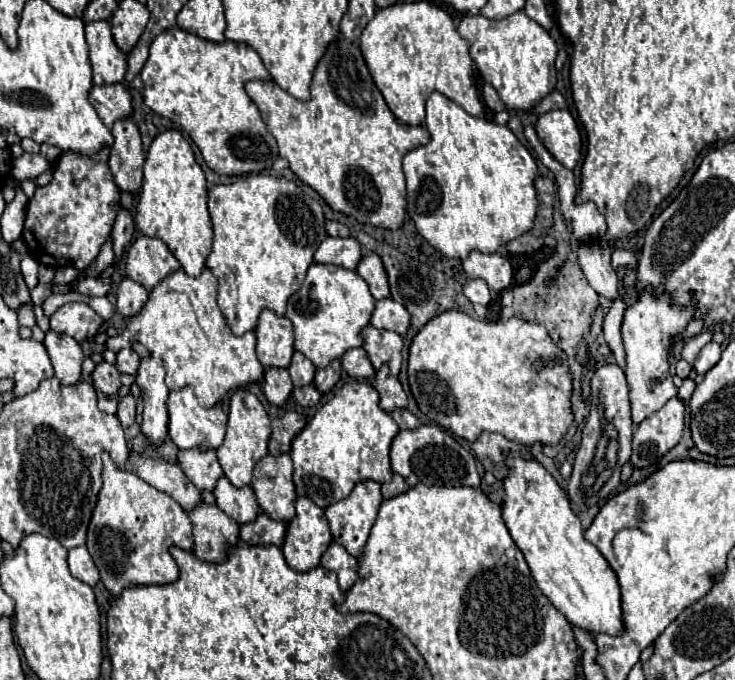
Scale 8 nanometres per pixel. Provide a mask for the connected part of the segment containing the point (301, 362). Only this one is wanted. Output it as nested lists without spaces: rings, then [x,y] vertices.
[[[296,351],[294,357],[292,357],[292,363],[290,363],[288,371],[290,371],[294,387],[302,387],[302,385],[312,385],[316,367],[314,367],[314,363],[310,359],[306,359],[302,353]]]

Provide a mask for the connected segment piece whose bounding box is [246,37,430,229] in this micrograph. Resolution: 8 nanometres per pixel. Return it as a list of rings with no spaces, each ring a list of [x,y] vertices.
[[[336,39],[320,59],[312,79],[312,99],[300,101],[282,91],[274,81],[250,81],[246,93],[256,103],[268,131],[276,137],[280,157],[288,159],[294,175],[310,185],[332,211],[354,217],[356,221],[372,227],[400,229],[406,217],[406,185],[402,173],[402,157],[420,145],[430,141],[426,127],[400,125],[394,113],[388,109],[382,93],[376,89],[360,47],[346,39]]]

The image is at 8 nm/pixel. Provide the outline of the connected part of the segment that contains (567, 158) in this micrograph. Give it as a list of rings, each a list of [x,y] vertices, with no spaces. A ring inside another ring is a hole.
[[[548,111],[540,115],[536,133],[550,155],[566,169],[574,169],[582,157],[582,137],[570,111]]]

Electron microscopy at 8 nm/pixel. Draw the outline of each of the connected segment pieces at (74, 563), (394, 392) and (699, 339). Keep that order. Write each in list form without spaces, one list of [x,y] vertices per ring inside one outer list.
[[[84,545],[68,551],[68,567],[76,579],[88,583],[90,587],[94,587],[100,579],[98,569],[96,569],[96,565],[94,565],[94,561],[92,561],[92,557]]]
[[[384,365],[380,371],[376,371],[374,377],[374,387],[380,393],[380,407],[388,413],[392,413],[394,409],[404,409],[408,407],[408,397],[400,385],[400,381],[396,377],[390,375],[388,365]]]
[[[704,331],[704,333],[688,339],[688,341],[684,343],[684,347],[682,347],[682,359],[692,365],[694,359],[696,359],[696,355],[698,355],[700,349],[704,347],[704,343],[708,343],[708,341],[712,339],[713,334],[714,331]]]

